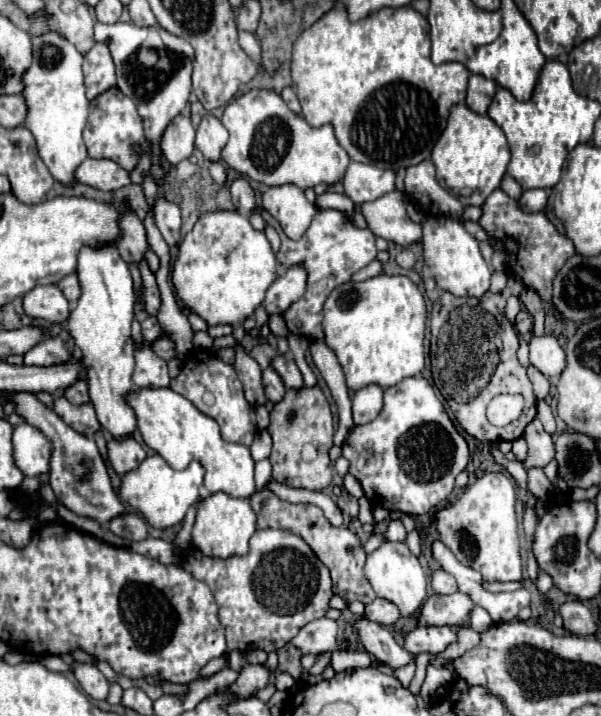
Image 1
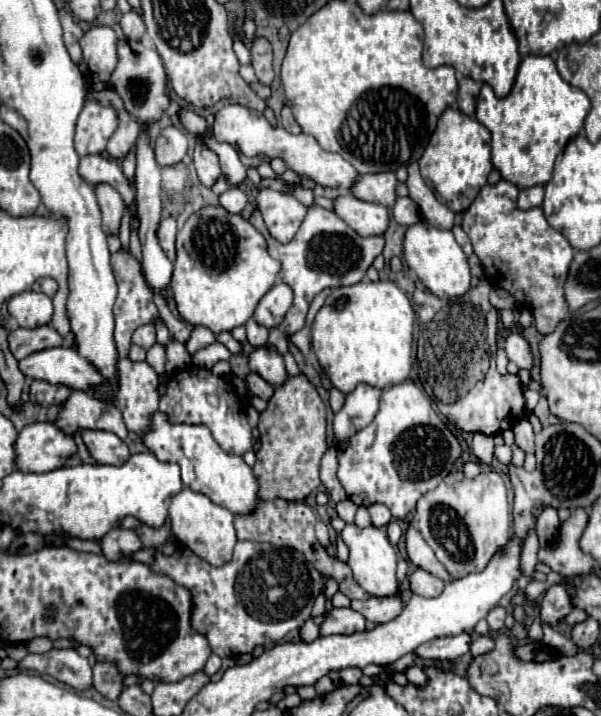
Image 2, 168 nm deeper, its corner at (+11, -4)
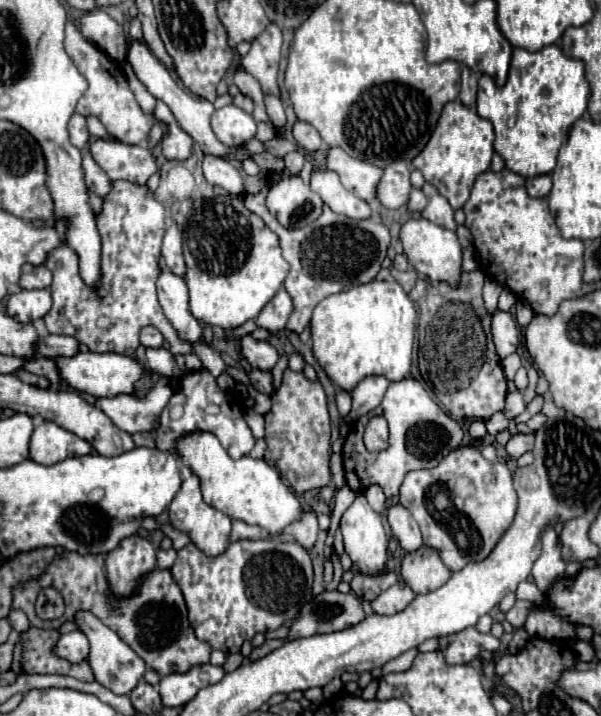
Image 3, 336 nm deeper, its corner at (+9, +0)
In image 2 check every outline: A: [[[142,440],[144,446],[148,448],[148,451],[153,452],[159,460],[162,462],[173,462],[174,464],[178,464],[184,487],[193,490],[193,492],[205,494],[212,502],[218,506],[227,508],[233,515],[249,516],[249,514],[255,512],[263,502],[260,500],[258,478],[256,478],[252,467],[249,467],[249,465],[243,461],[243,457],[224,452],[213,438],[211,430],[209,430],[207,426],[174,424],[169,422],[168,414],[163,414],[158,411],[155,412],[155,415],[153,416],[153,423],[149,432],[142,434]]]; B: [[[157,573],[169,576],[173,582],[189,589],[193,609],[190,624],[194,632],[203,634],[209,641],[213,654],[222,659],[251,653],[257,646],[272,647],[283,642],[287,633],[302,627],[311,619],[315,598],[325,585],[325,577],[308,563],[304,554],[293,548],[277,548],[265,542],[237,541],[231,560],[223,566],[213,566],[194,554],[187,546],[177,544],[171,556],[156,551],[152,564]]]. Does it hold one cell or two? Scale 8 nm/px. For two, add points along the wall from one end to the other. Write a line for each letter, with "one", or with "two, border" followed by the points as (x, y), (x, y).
A: one
B: one

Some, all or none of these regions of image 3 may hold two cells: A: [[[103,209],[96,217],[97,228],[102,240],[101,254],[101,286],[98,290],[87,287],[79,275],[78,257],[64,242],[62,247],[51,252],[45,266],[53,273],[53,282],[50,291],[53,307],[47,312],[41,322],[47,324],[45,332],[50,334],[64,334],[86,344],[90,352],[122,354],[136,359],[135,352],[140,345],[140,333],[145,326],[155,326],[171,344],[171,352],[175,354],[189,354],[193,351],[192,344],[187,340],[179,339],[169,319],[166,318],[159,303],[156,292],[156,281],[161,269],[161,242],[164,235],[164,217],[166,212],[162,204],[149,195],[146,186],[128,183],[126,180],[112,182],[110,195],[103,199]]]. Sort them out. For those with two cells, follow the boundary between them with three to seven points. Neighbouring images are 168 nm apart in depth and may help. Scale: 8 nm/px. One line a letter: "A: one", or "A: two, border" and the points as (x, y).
A: one

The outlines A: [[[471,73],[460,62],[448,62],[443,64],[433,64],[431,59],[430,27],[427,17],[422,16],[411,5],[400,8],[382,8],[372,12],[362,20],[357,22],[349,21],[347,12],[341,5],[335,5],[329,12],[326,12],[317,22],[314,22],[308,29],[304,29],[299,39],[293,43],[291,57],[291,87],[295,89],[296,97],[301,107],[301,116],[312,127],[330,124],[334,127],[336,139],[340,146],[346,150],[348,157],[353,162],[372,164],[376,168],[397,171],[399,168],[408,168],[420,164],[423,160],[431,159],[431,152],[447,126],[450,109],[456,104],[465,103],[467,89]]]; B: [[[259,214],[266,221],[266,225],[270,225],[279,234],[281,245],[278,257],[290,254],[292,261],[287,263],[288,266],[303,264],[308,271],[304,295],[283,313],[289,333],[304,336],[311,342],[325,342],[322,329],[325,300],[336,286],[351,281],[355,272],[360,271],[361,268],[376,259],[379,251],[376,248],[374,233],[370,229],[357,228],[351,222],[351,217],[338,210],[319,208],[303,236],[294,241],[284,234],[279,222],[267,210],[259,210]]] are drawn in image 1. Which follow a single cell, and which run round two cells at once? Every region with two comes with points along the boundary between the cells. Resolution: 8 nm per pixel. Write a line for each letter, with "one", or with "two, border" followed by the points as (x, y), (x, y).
A: one
B: one

